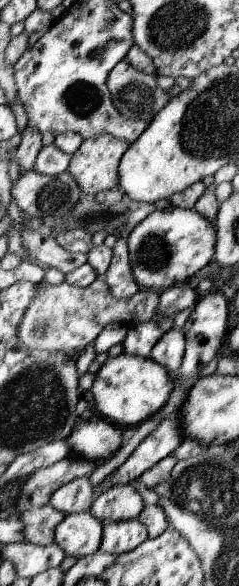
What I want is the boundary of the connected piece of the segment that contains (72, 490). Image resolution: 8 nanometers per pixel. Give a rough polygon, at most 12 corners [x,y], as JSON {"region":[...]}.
{"region":[[88,477],[55,490],[49,505],[63,515],[88,511],[94,499]]}

